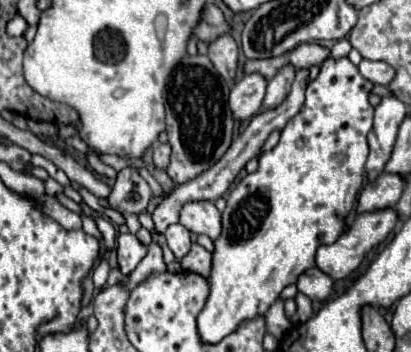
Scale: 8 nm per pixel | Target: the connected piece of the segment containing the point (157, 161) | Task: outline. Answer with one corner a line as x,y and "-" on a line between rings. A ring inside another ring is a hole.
156,144
154,146
154,166
158,170
166,170
170,162
170,144

